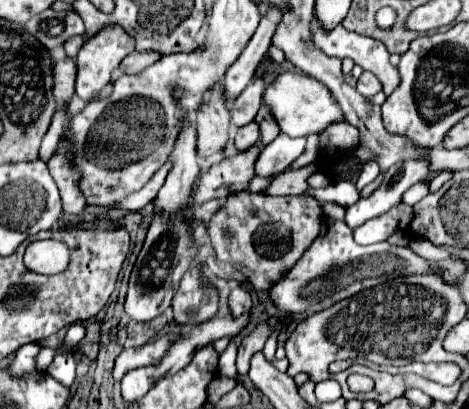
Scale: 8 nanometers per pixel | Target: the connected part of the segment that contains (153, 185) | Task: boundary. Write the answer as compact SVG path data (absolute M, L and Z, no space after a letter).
M165 164L161 170L157 170L155 172L155 176L139 190L139 192L133 192L133 194L129 194L127 198L123 198L121 202L115 202L115 206L117 208L121 208L121 210L141 210L143 206L147 206L155 196L157 196L157 192L159 192L159 188L163 186L163 182L165 182L165 176L167 176L167 172L169 172L169 164Z

